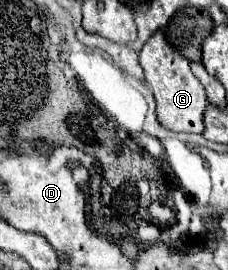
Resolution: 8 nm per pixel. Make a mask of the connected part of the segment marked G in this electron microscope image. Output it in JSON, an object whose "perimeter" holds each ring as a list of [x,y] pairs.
{"perimeter":[[[157,30],[141,48],[139,64],[145,72],[145,82],[151,86],[157,102],[157,120],[161,126],[173,132],[203,132],[203,112],[207,106],[207,96],[201,82],[189,68],[189,60],[171,48],[161,30]]]}

